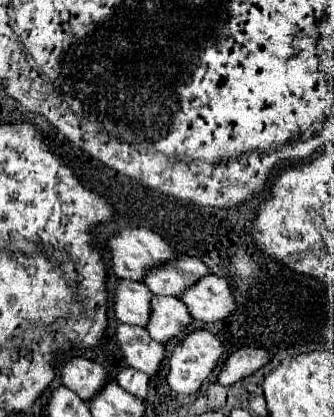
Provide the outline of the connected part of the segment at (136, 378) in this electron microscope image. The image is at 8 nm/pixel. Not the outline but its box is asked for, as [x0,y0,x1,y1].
[115,366,149,398]

